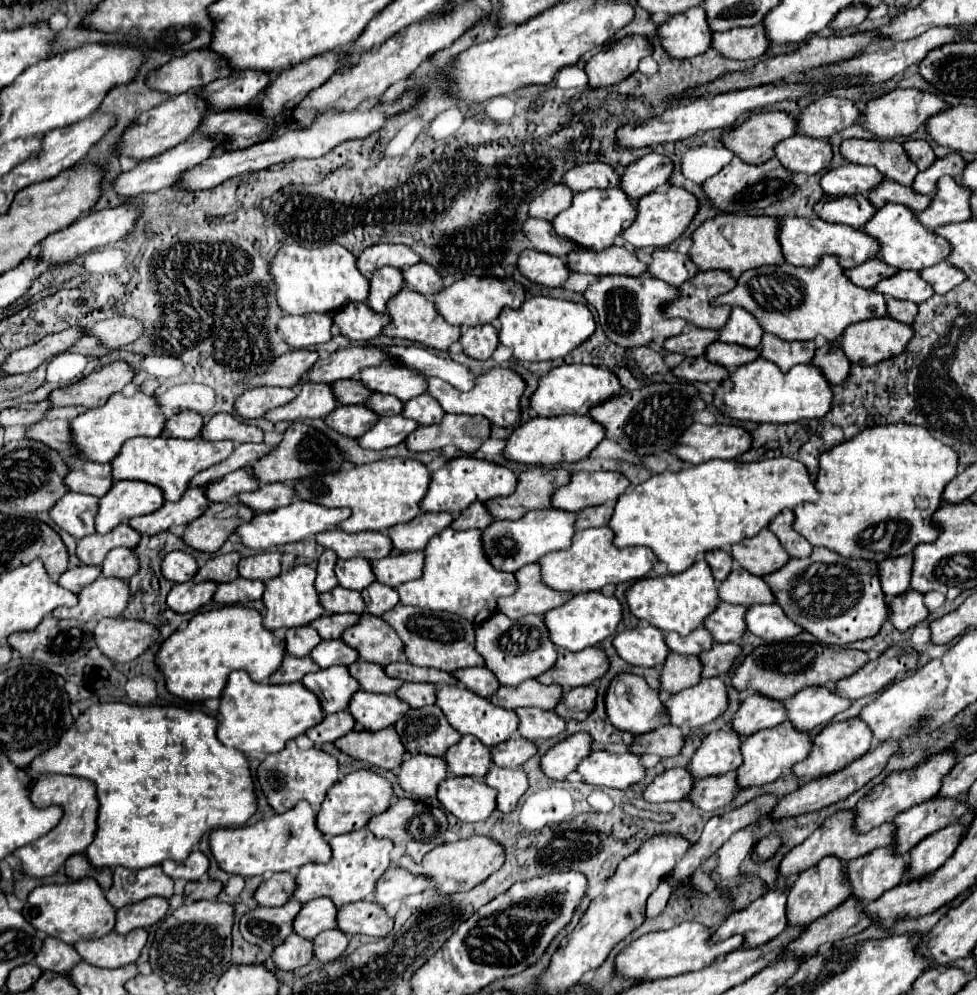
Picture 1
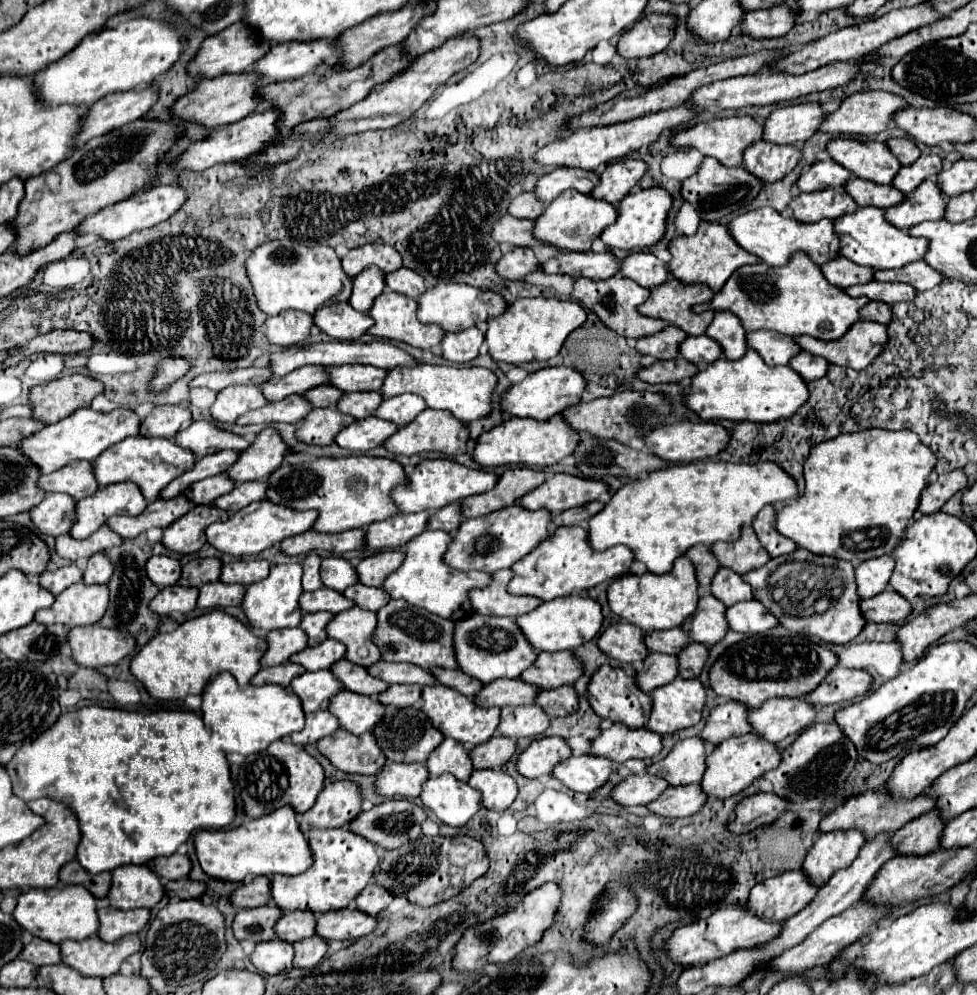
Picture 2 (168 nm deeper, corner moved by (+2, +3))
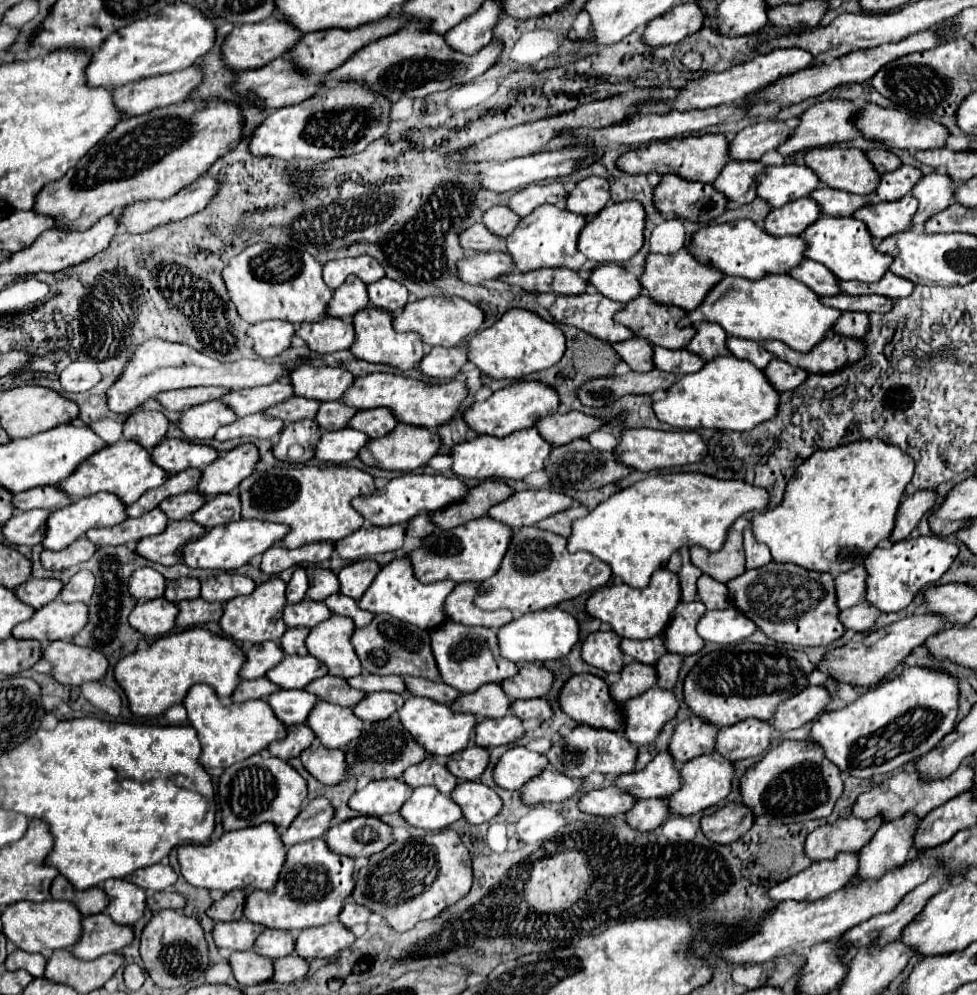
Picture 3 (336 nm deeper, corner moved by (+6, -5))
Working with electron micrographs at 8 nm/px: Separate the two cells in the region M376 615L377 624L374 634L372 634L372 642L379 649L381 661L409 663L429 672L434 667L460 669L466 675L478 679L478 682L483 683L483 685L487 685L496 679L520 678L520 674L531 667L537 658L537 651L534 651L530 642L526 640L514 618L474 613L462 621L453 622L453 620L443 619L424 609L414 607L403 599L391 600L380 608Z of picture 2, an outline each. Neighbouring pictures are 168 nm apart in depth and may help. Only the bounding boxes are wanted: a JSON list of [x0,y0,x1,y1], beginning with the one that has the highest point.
[[372,600,459,671],[453,613,537,685]]

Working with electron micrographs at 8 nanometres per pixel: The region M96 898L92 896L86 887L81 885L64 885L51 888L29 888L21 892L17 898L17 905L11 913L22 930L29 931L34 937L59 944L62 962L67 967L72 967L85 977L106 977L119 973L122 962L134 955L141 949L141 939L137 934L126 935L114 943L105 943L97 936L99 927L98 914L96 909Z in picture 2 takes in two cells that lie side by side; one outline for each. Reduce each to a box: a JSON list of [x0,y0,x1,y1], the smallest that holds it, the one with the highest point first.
[[11,883,99,944],[59,934,141,977]]

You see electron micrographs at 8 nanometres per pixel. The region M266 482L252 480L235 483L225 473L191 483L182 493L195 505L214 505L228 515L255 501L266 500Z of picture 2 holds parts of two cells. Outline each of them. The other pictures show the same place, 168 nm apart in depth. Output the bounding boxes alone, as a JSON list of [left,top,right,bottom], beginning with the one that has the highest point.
[[182,473,234,505],[211,480,266,515]]

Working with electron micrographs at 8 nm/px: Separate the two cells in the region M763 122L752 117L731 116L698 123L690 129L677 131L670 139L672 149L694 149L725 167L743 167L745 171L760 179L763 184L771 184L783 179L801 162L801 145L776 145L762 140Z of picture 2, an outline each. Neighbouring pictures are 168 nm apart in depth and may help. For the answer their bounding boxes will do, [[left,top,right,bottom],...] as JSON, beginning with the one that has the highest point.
[[670,116,763,167],[742,140,801,184]]

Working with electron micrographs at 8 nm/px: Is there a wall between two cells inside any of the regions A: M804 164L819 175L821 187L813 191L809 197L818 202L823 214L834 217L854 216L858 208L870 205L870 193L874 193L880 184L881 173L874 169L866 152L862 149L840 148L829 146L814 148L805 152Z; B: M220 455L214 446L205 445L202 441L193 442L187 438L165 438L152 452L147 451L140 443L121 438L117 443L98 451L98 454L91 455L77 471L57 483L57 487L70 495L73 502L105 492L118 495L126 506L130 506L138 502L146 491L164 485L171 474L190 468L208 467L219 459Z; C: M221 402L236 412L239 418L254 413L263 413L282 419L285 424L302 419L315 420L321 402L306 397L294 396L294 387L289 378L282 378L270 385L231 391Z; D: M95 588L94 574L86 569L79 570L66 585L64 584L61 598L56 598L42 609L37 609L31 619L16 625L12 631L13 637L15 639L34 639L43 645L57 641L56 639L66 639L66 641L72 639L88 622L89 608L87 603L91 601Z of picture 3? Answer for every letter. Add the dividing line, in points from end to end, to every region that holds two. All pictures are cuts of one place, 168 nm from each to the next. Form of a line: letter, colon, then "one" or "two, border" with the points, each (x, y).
A: two, border (821, 184), (824, 183), (841, 190), (867, 195)
B: two, border (151, 452), (151, 458), (171, 473)
C: two, border (293, 396), (290, 396), (283, 402), (269, 406), (264, 411)
D: two, border (61, 597), (66, 602), (81, 601), (86, 603)

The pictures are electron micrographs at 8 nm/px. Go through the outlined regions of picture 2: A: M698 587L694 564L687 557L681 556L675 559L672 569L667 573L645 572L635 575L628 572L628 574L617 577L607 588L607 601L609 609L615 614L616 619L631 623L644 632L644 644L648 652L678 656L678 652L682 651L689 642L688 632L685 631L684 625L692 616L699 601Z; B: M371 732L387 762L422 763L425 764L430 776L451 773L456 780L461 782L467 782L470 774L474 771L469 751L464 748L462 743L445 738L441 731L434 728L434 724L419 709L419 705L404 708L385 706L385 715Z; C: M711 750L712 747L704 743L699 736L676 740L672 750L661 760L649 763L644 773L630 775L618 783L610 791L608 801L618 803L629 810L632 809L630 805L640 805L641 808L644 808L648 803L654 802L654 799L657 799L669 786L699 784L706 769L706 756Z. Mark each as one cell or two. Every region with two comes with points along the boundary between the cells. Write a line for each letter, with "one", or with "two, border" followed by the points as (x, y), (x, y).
A: two, border (683, 626), (679, 625), (644, 632)
B: two, border (445, 738), (429, 754), (425, 759), (425, 763)
C: two, border (645, 772), (661, 776), (669, 785)

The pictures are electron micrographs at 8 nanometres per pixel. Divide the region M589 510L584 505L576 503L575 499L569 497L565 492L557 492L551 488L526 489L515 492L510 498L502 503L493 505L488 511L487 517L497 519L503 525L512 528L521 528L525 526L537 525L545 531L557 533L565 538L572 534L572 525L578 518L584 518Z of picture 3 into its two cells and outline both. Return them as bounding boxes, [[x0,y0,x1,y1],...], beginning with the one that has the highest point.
[[487,488,575,528],[537,503,589,538]]

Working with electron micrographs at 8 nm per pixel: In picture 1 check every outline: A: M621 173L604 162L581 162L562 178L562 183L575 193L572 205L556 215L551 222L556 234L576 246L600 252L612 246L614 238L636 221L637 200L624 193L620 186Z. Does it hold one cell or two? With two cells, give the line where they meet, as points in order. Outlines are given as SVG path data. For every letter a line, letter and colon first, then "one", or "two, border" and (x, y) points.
A: two, border (619, 186), (590, 188), (575, 193)

